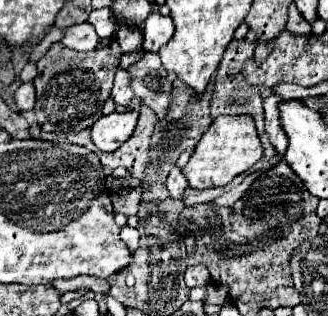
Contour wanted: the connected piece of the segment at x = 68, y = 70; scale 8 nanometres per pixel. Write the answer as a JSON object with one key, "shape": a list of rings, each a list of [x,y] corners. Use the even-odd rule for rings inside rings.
{"shape":[[[116,37],[100,41],[100,47],[78,53],[62,43],[54,43],[48,53],[38,61],[38,75],[34,79],[36,105],[34,113],[44,131],[78,133],[88,129],[102,117],[102,105],[110,97],[114,73],[118,69],[122,51]]]}

